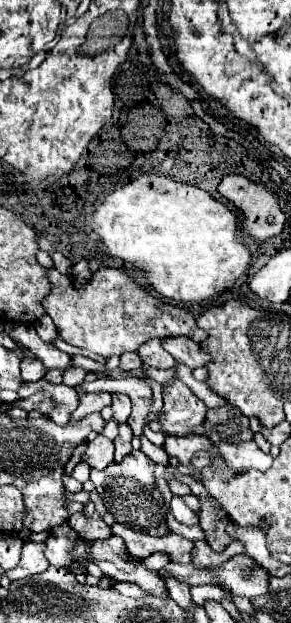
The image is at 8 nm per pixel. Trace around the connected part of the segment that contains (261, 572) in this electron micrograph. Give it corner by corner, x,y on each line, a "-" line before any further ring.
245,553
235,555
233,559
225,561
217,569
195,569
193,565
179,565
169,563
163,569
157,571
161,579
177,579
179,583
187,585
205,585
205,583
217,583
227,587
233,595
243,595
247,599
267,595
267,571
259,565
255,565

